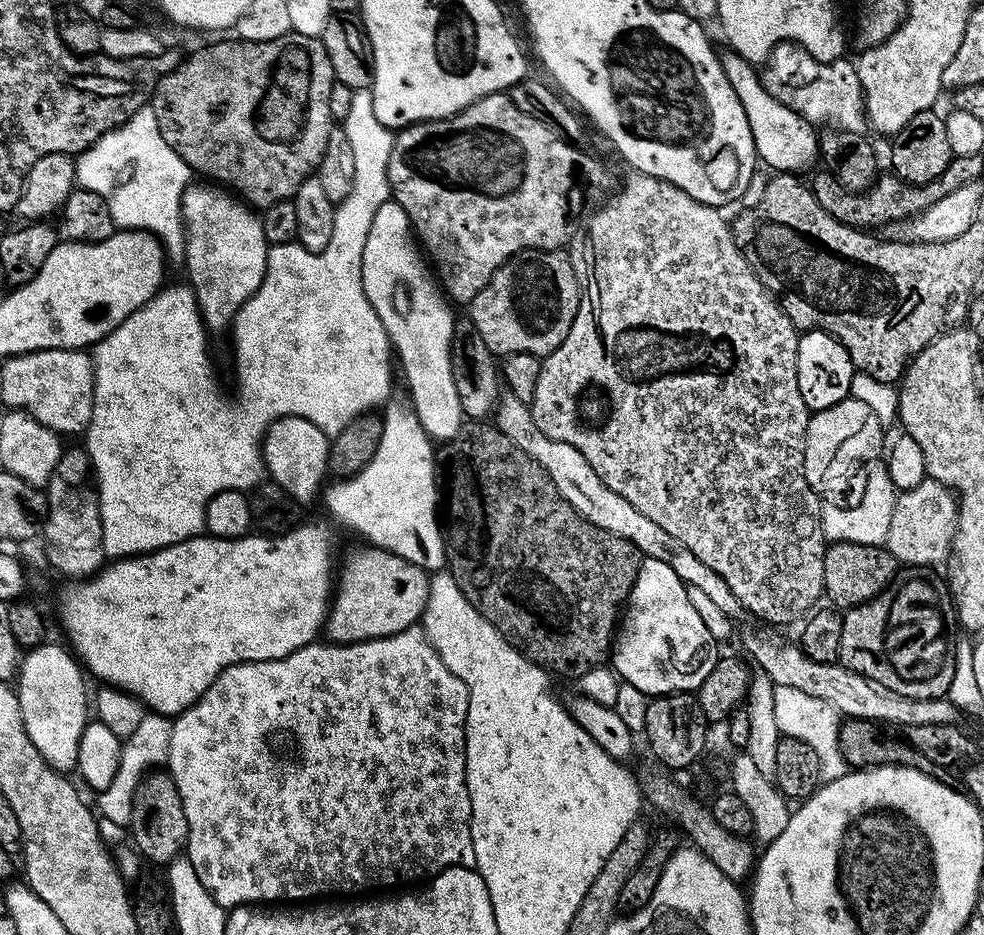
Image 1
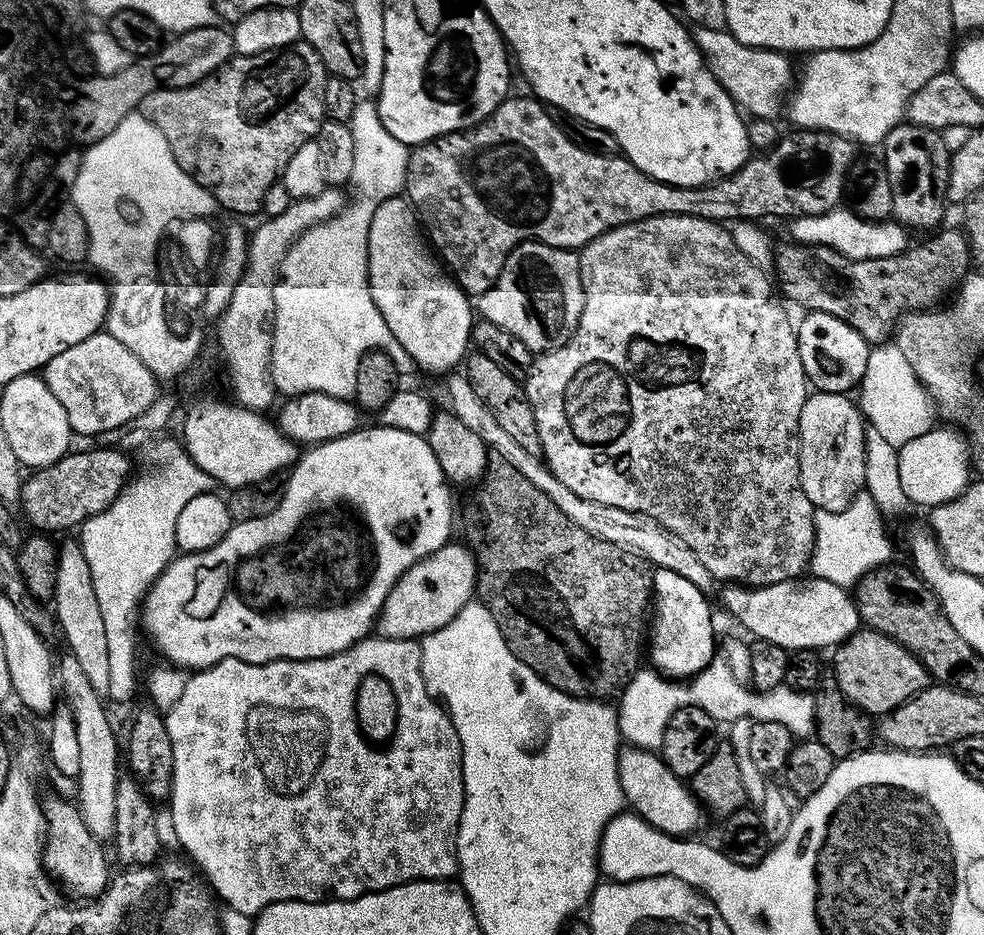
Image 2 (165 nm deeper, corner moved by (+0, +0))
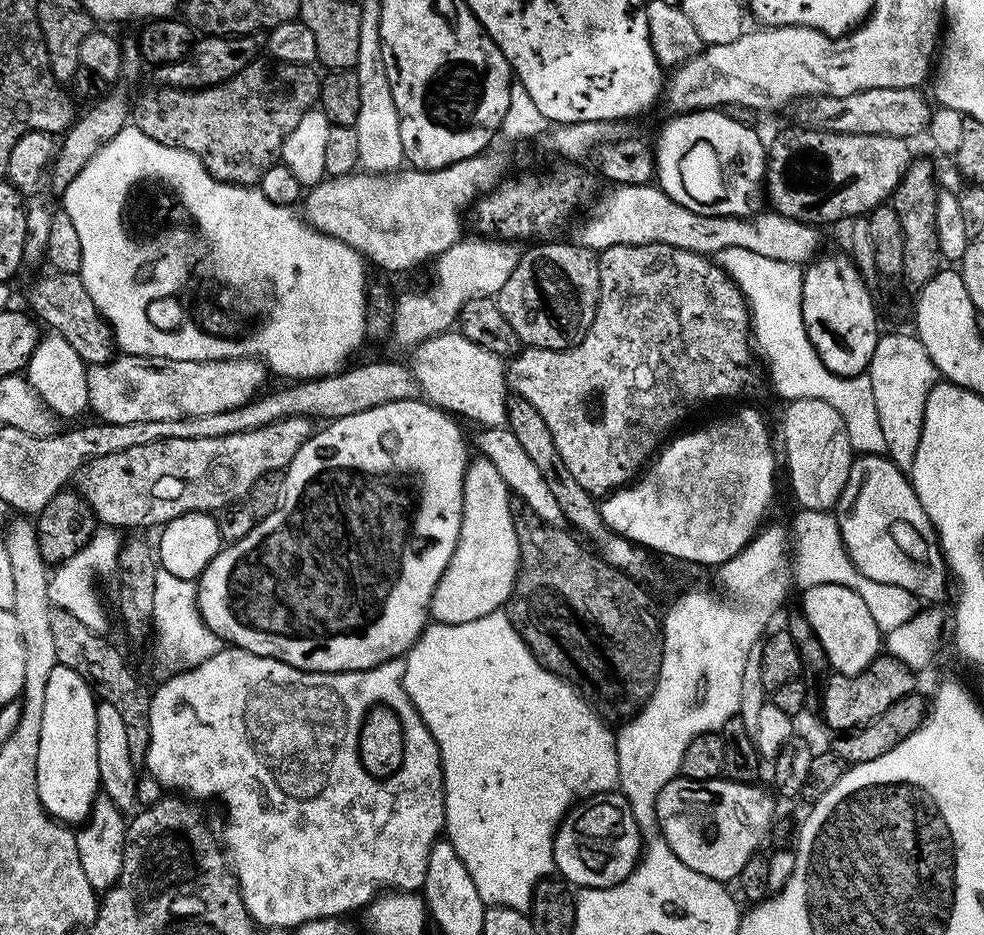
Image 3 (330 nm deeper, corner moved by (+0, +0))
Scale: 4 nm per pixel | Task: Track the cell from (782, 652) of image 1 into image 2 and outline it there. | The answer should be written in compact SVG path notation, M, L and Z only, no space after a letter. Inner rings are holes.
M449 375L445 379L449 379L444 384L447 411L456 416L458 422L462 422L462 426L474 430L474 434L478 434L478 438L482 438L485 446L495 455L510 462L510 466L514 466L514 470L518 470L522 478L534 482L534 486L538 486L538 490L542 490L542 494L546 494L546 498L550 498L550 502L554 502L554 506L558 506L558 510L562 510L562 514L566 514L566 518L570 518L574 526L582 526L582 530L586 530L586 534L594 534L594 538L614 542L614 546L622 546L626 550L638 553L656 568L674 570L674 574L682 574L686 582L694 582L698 590L702 590L705 594L711 593L714 581L710 570L702 566L698 554L694 554L694 550L690 550L690 546L686 546L682 538L670 534L670 530L663 528L657 520L650 518L645 512L618 510L618 506L602 506L602 502L590 502L590 498L578 498L578 494L574 494L570 486L566 486L559 478L554 478L554 474L540 456L522 450L522 446L514 442L514 437L503 426L498 426L498 418L494 418L494 414L486 410L486 402L482 402L482 398L474 394L474 386L470 386L467 375L456 375Z

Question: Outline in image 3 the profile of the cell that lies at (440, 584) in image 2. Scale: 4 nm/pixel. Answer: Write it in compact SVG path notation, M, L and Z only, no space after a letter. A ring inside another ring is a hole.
M481 455L469 459L458 542L432 595L430 616L435 623L474 622L474 618L486 618L486 614L501 611L507 605L520 572L517 517L512 516L511 503L506 482L502 482L494 462Z

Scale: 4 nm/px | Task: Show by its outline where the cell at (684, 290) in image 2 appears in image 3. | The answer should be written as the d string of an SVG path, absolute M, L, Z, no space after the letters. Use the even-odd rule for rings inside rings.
M665 244L610 246L599 253L598 259L600 261L600 301L586 338L582 338L582 342L572 348L559 350L525 347L507 361L506 371L507 387L515 395L530 402L530 406L534 406L538 414L542 414L546 426L550 426L550 434L554 434L554 446L558 446L558 454L562 454L562 462L566 462L566 470L574 474L574 479L581 484L582 490L591 492L597 498L603 498L609 492L625 487L640 475L642 469L649 463L650 457L657 451L661 443L660 436L667 437L673 430L681 427L679 424L688 416L688 404L694 403L695 400L728 400L731 396L740 396L747 390L748 383L752 380L754 341L752 317L748 304L740 292L740 287L732 281L715 259Z

